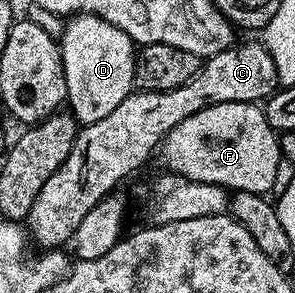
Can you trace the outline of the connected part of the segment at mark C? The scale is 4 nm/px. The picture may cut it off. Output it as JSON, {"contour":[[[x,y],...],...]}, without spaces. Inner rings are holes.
{"contour":[[[264,42],[241,43],[228,47],[223,53],[215,53],[209,59],[204,60],[201,71],[195,78],[171,91],[143,91],[134,90],[128,97],[119,103],[118,107],[107,113],[103,121],[86,123],[78,130],[75,137],[75,145],[71,145],[71,153],[67,153],[67,161],[47,177],[43,189],[39,189],[39,197],[35,197],[35,205],[31,205],[31,213],[27,220],[27,235],[33,239],[41,249],[61,249],[72,240],[75,229],[79,229],[83,217],[99,205],[101,199],[110,198],[111,193],[117,187],[117,183],[124,181],[128,175],[133,175],[149,158],[154,158],[155,152],[164,143],[167,133],[179,125],[199,109],[207,109],[211,105],[220,103],[256,103],[268,100],[274,91],[278,90],[277,70],[271,53],[265,47]]]}

